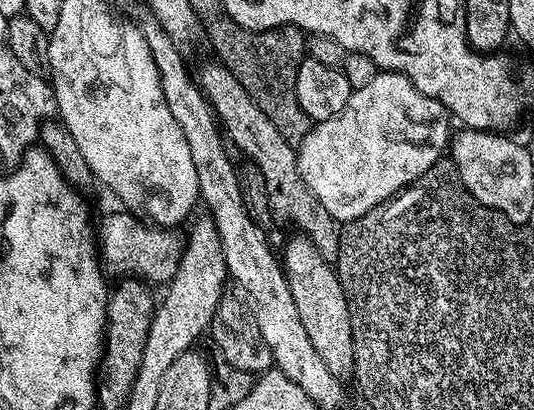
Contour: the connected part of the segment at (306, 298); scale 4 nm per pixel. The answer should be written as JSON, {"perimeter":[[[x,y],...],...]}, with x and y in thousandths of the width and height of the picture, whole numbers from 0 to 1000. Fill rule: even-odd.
{"perimeter":[[[575,573],[552,576],[532,598],[528,644],[543,720],[551,720],[551,749],[558,749],[558,778],[566,778],[566,798],[573,798],[573,817],[581,817],[581,837],[588,837],[588,856],[596,856],[603,885],[618,895],[627,920],[657,922],[667,898],[663,817],[655,749],[648,739],[637,676],[624,639],[612,637],[599,620],[597,602]]]}

